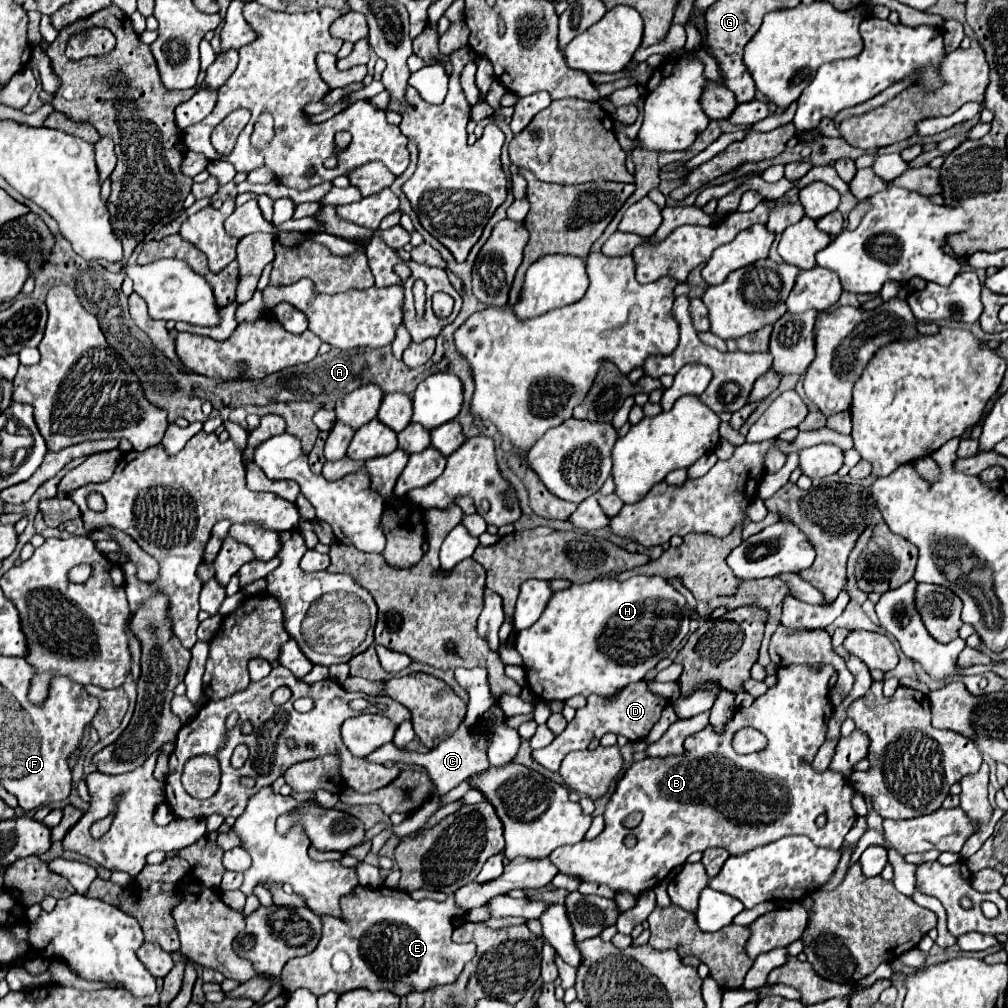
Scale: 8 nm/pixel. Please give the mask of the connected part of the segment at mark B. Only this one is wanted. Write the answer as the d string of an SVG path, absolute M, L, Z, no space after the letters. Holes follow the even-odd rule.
M808 666L780 668L778 684L756 698L750 708L736 710L724 734L716 734L706 726L684 742L684 754L634 762L606 806L604 832L594 840L556 848L550 854L552 864L562 874L576 876L582 882L606 884L616 892L626 890L640 896L664 880L674 866L684 864L692 852L704 852L714 846L740 854L782 836L804 834L816 846L838 850L856 822L856 812L850 804L854 786L838 772L816 772L812 768L832 716L828 686L832 676L832 666L822 666L820 672ZM742 726L756 728L768 738L764 752L748 756L734 752L732 738ZM750 776L768 780L768 794L750 800ZM632 812L642 812L644 818L638 828L626 830L622 820ZM820 814L826 814L822 828L816 826ZM628 834L634 834L638 840L634 848L624 846Z

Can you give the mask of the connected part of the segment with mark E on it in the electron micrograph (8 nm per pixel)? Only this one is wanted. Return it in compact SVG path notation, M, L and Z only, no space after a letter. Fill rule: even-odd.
M358 886L340 904L344 920L322 916L324 928L316 950L308 956L292 958L284 966L280 984L286 992L308 988L312 994L322 996L326 992L344 994L356 988L372 990L372 984L390 984L392 992L408 996L414 990L426 992L434 986L452 984L464 964L476 954L476 944L454 944L450 940L452 920L458 914L466 914L462 908L456 908L454 896L444 902L416 902L402 890L380 888L378 892ZM444 960L450 960L450 966Z

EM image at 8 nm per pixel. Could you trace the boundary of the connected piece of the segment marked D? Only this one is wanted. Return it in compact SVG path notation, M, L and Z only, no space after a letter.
M646 680L630 684L628 688L624 688L624 692L620 692L620 696L616 700L604 700L604 698L592 694L592 696L588 696L588 704L584 708L576 710L576 716L572 722L568 722L566 730L562 734L558 734L550 746L546 746L542 750L534 750L532 758L538 764L542 764L544 768L558 772L558 764L564 760L564 756L568 752L586 750L592 740L600 740L608 732L622 734L628 738L628 742L636 742L640 738L646 738L648 732L652 730L652 726L660 720L660 714L666 708L666 704L668 704L668 700L654 694L648 688Z

